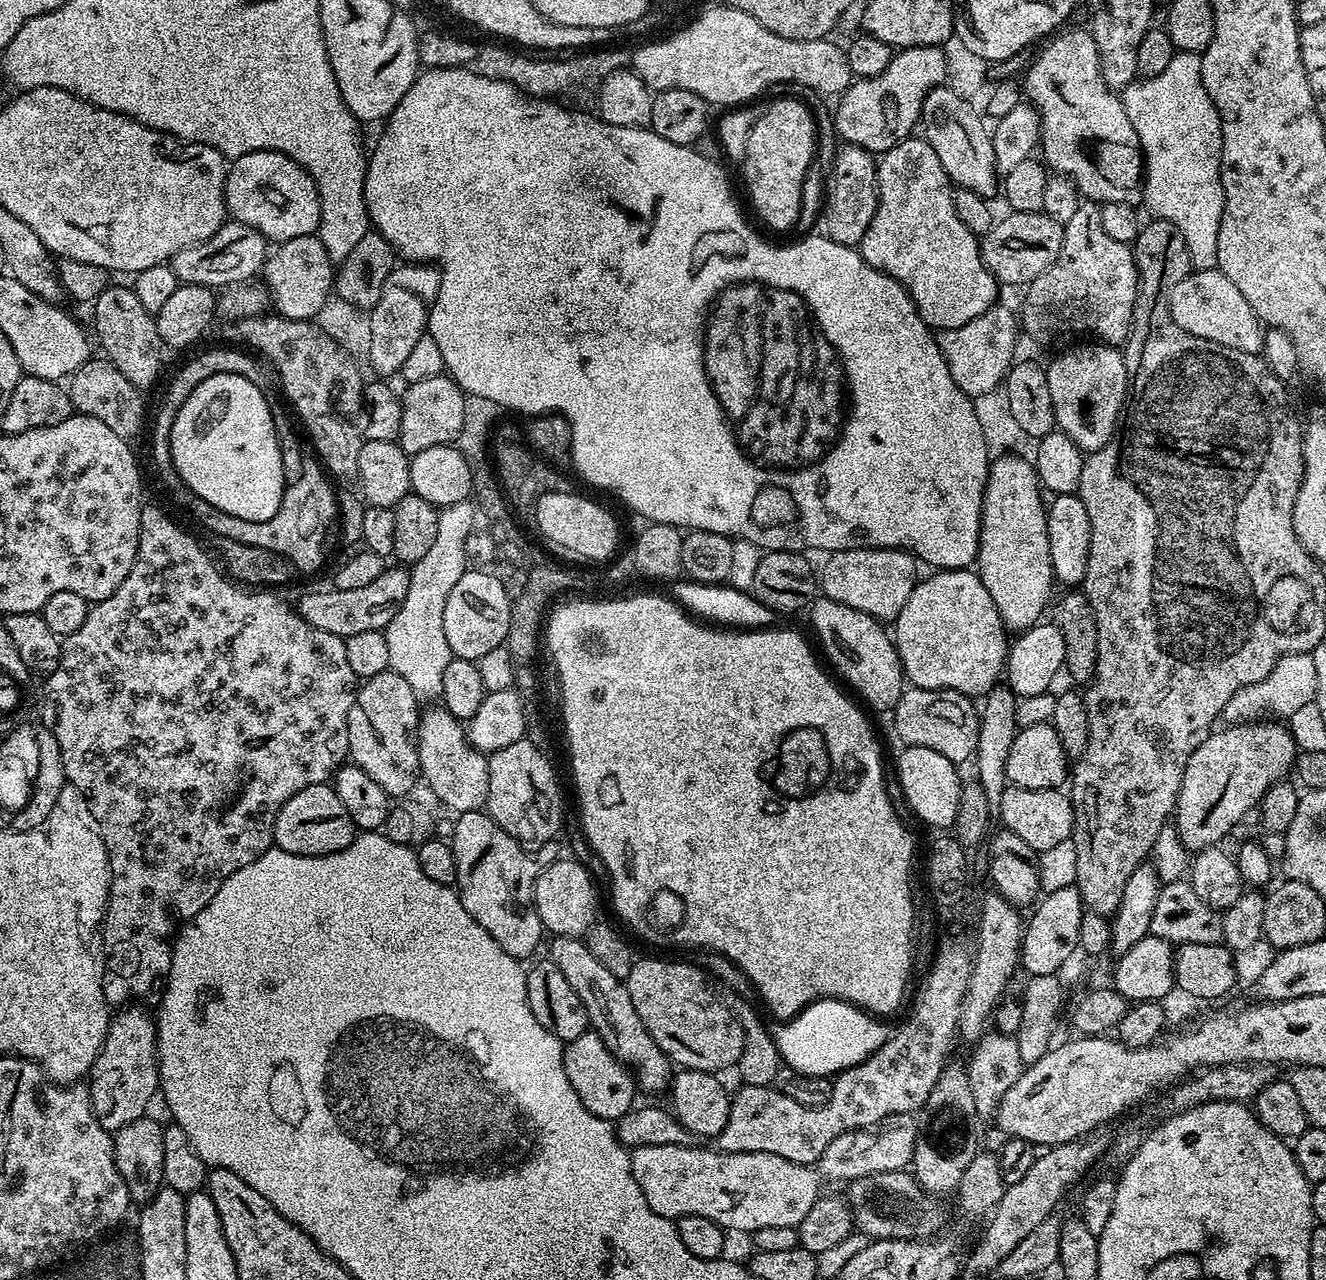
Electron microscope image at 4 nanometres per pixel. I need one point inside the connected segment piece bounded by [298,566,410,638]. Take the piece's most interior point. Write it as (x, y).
(344, 612)

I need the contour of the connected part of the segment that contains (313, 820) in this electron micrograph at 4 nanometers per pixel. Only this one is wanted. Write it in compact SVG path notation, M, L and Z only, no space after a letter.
M331 783L311 784L306 786L306 790L298 790L294 798L280 807L272 827L275 847L303 856L325 856L346 850L346 846L350 846L357 835L357 826L350 814L346 814L346 806L342 806L342 798L338 798Z

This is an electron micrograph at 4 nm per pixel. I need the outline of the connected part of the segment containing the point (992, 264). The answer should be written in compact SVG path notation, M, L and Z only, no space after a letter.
M1009 211L993 223L992 228L980 240L980 253L986 266L1001 285L1027 286L1038 278L1059 257L1063 244L1064 224L1043 212Z

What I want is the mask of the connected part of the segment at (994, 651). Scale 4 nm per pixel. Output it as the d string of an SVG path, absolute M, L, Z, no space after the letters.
M954 568L936 570L928 575L932 576L925 580L923 577L914 586L910 598L906 598L906 606L902 606L894 621L894 643L900 663L904 665L905 677L917 688L949 688L969 698L983 697L997 687L1008 659L1010 636L998 614L998 606L994 606L990 590L982 586L975 571Z

